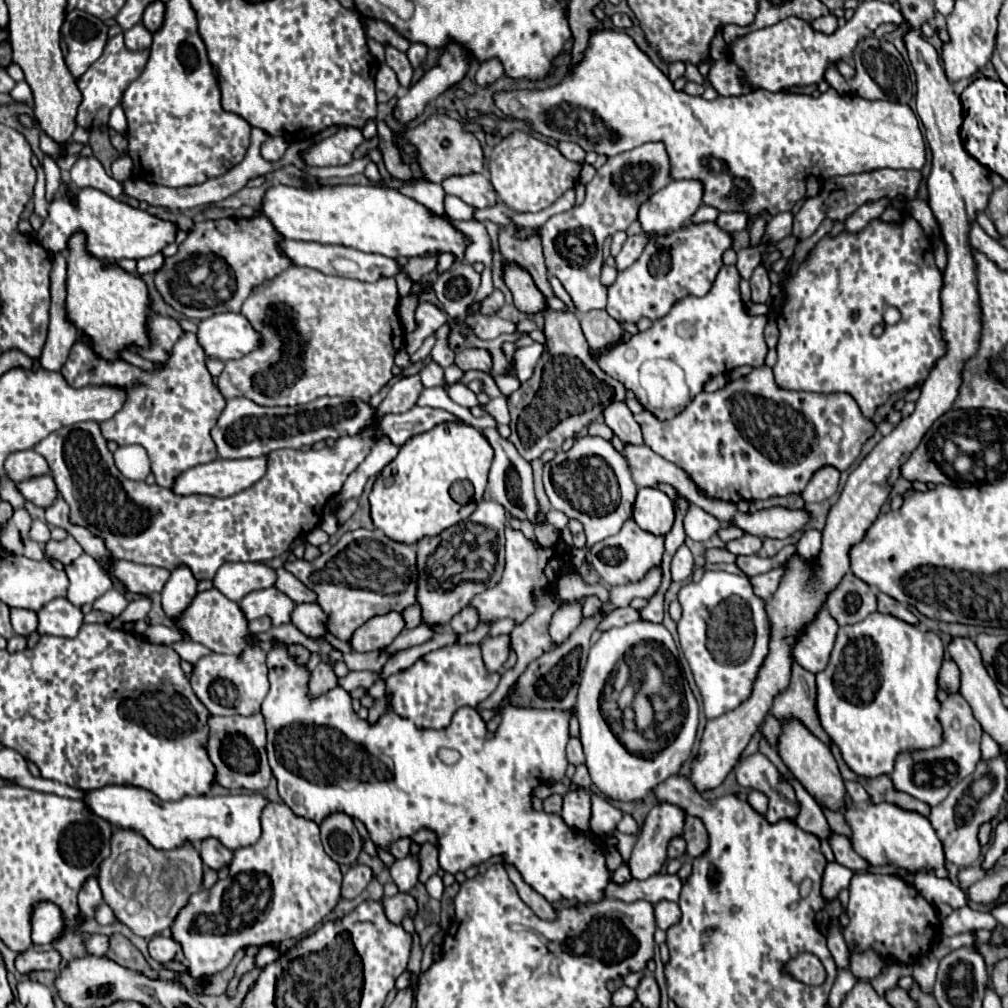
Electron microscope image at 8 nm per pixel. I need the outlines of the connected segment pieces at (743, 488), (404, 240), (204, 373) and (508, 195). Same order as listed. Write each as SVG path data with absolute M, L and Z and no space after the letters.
M769 366L753 368L751 374L731 380L717 392L701 392L691 400L685 410L673 420L657 420L649 412L635 414L643 432L643 442L663 456L665 460L685 468L691 480L713 498L729 502L739 500L765 500L771 496L787 496L791 492L803 492L811 476L823 468L833 466L839 472L847 470L861 454L863 444L875 434L877 424L865 418L849 394L815 394L793 392L777 388L773 370Z
M337 184L321 188L297 188L297 186L271 186L263 194L259 214L265 216L277 234L291 240L341 244L361 252L397 256L423 256L453 252L463 260L465 246L469 244L447 220L433 214L423 204L397 190L359 184Z
M183 332L165 362L155 362L157 370L141 370L123 360L105 360L91 346L75 342L61 374L73 388L117 386L125 390L121 412L99 424L101 434L105 440L113 440L119 446L143 446L149 454L157 484L171 488L181 472L219 458L211 428L217 424L227 402L213 384L213 378L205 368L205 358L205 352L197 348L197 336L191 332Z
M513 132L493 148L489 172L491 184L505 206L513 212L539 212L549 208L565 190L577 184L581 166L567 160L555 146L535 140L525 132Z

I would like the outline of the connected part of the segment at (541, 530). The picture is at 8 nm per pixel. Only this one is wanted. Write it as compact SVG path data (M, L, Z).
M541 522L541 524L537 524L537 528L535 528L535 536L537 536L537 542L543 546L543 548L549 548L549 546L555 546L559 540L559 532L551 526L551 524L545 524L545 522Z

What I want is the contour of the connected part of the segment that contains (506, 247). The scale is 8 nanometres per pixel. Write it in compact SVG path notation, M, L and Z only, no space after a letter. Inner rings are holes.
M507 224L499 230L499 252L507 262L521 264L531 276L535 286L545 294L553 296L551 284L547 282L547 268L541 254L541 238L537 230L529 230L527 238L517 238L517 224Z

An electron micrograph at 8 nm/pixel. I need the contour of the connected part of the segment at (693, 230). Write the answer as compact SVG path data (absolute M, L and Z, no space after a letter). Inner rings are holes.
M689 222L675 232L653 236L643 248L639 260L625 272L617 274L615 284L609 288L607 312L619 322L637 322L641 316L659 320L687 296L705 296L721 270L721 256L731 248L733 238L715 222Z

